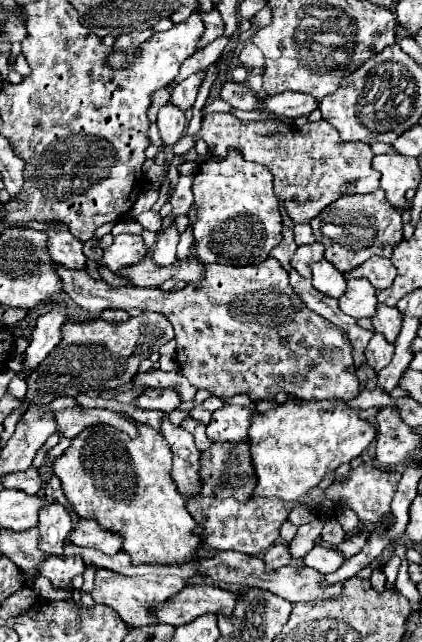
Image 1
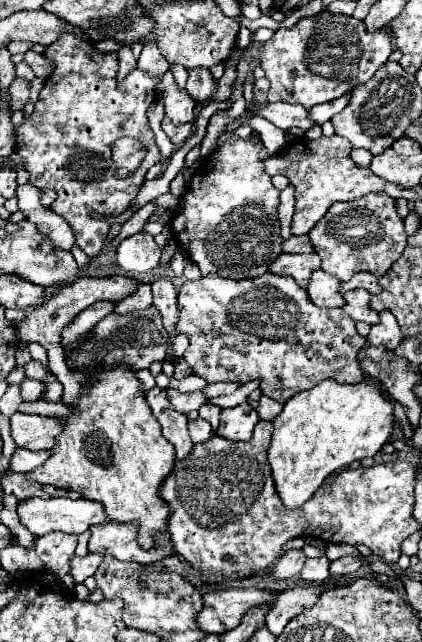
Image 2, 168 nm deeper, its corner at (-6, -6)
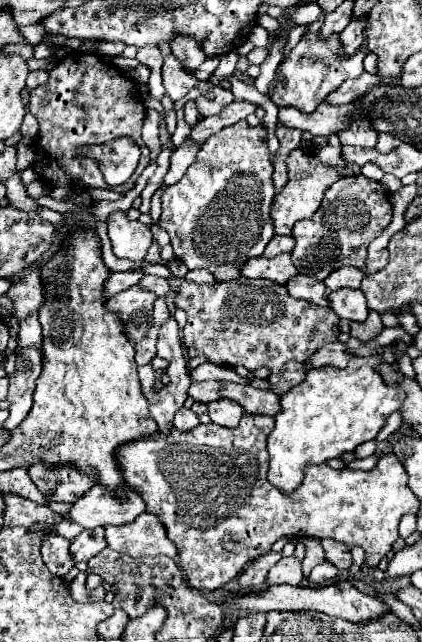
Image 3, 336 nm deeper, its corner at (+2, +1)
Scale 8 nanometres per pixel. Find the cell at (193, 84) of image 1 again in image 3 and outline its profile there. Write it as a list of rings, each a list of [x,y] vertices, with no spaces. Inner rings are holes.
[[[186,35],[172,37],[170,49],[190,71],[196,71],[198,65],[202,65],[206,61],[206,55],[204,55],[204,49],[200,47],[200,43],[196,43],[196,39],[188,39]]]

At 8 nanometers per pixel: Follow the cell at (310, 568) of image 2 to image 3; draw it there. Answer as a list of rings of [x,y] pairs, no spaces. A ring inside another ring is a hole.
[[[282,557],[270,571],[266,585],[300,585],[302,581],[302,565],[296,557]]]

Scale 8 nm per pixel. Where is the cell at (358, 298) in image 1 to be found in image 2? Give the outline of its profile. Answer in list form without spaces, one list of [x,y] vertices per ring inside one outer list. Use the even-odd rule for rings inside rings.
[[[364,288],[346,292],[344,298],[346,298],[346,304],[344,304],[342,310],[344,310],[352,320],[356,320],[356,322],[362,320],[362,322],[366,322],[366,324],[376,324],[376,322],[380,322],[378,312],[372,310],[372,306],[370,306],[372,294],[366,292]]]

